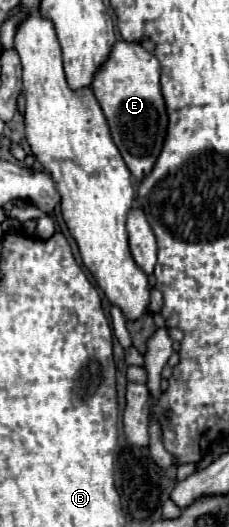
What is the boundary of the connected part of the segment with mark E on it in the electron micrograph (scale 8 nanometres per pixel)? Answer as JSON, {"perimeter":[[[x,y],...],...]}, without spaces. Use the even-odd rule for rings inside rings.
{"perimeter":[[[117,41],[107,63],[95,75],[93,93],[107,117],[111,137],[137,181],[143,181],[155,167],[167,135],[167,111],[161,95],[161,63],[139,43]]]}

